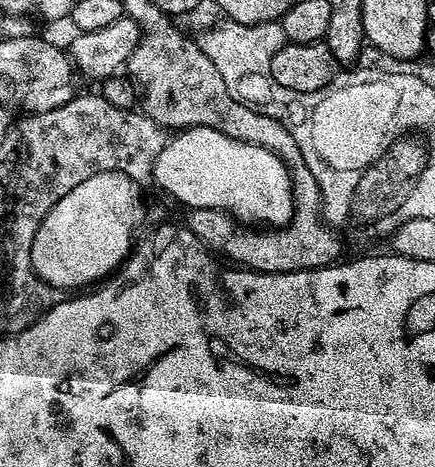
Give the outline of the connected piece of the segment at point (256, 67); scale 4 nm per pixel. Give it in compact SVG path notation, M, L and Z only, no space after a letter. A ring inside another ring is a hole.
M226 23L223 29L214 29L210 37L197 38L199 47L216 63L216 71L220 71L222 87L230 94L236 103L244 103L249 109L265 110L266 95L262 89L273 92L279 90L278 85L272 79L272 55L276 55L279 47L287 44L286 36L281 24L269 25L236 25ZM238 33L238 37L234 37ZM234 41L234 45L230 45Z

